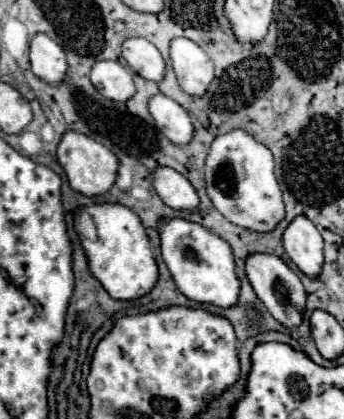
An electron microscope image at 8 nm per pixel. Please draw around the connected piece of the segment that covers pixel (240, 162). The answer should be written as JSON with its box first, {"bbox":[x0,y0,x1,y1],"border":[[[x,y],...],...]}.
{"bbox":[205,130,285,232],"border":[[[233,130],[221,134],[211,144],[211,152],[205,162],[207,196],[213,206],[231,222],[253,232],[273,232],[285,218],[285,204],[281,188],[275,178],[275,160],[267,146],[259,144],[251,134]]]}

